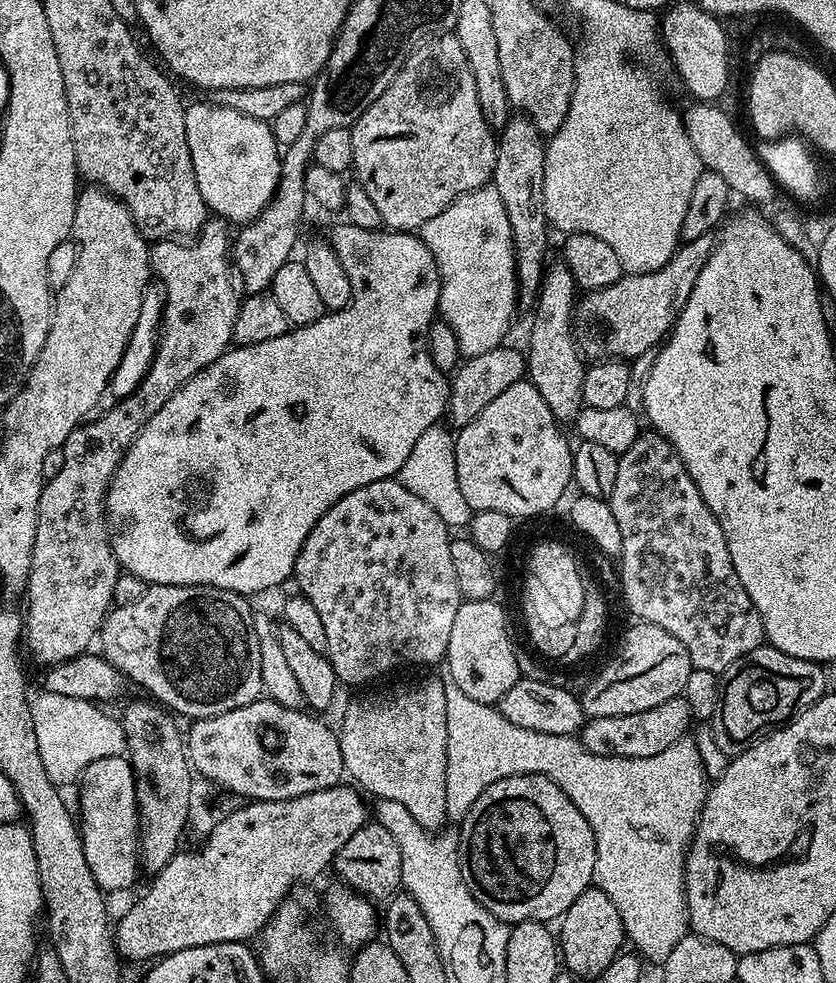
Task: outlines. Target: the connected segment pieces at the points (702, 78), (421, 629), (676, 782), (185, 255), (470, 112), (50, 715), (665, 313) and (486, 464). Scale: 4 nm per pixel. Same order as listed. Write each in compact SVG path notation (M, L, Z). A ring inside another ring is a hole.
M695 2L688 4L673 3L662 16L662 44L668 47L672 55L672 64L680 75L682 83L688 87L688 92L700 102L716 102L719 96L728 88L728 36L719 19L700 9Z
M399 479L379 480L370 482L370 486L362 486L350 494L346 494L310 530L306 542L296 559L296 570L294 579L299 595L310 598L311 604L318 609L318 614L322 617L322 623L326 630L327 657L332 664L332 669L337 681L341 685L349 684L352 688L360 688L363 684L372 684L375 680L380 680L383 676L388 676L391 672L396 672L399 668L412 668L415 664L436 664L445 659L450 646L450 629L454 626L454 617L458 614L458 606L462 602L460 587L458 586L458 574L454 574L454 561L450 558L450 542L453 537L447 524L418 498L418 494L410 494L406 486L402 486Z
M450 682L445 683L444 693L446 694L446 738L448 739L446 742L446 812L448 820L462 822L466 818L470 806L474 806L474 802L478 802L480 795L490 785L502 778L510 778L511 776L545 776L550 778L564 791L566 798L570 798L570 802L574 802L574 806L578 806L582 818L586 818L586 822L590 822L590 830L594 830L596 861L594 862L592 884L600 888L602 894L606 894L606 898L610 898L610 902L614 902L614 906L618 906L618 918L622 918L624 934L630 944L633 944L631 947L647 963L649 960L650 963L656 964L656 966L663 965L664 960L670 958L670 950L674 950L674 946L678 946L678 942L682 942L682 938L689 935L690 932L688 903L684 893L684 863L688 857L688 847L692 844L692 835L696 833L696 822L700 819L700 811L704 805L704 799L708 797L708 789L710 787L710 778L703 768L702 757L694 740L685 738L674 742L674 746L666 746L666 750L662 750L662 754L654 754L650 758L603 756L586 750L586 746L581 744L576 736L538 734L538 730L522 730L522 726L514 726L514 722L508 722L500 713L499 707L483 704L482 702L474 702L474 698L462 694L462 690L458 690L458 686L454 686Z
M212 218L187 242L169 238L155 241L151 245L148 262L155 279L157 276L164 287L164 321L160 324L160 345L156 348L156 357L153 358L144 381L125 400L118 401L116 408L110 409L105 416L97 415L79 424L70 438L66 438L62 470L47 480L42 490L26 589L26 648L27 651L28 648L32 651L33 658L43 666L61 664L75 656L85 655L91 649L88 647L97 643L100 627L114 607L114 586L122 569L112 549L106 501L108 488L112 485L112 475L128 453L129 446L148 420L158 414L166 402L170 402L170 398L183 384L206 370L206 366L227 352L233 343L234 322L238 318L242 296L241 293L236 293L236 284L232 281L234 265L230 259L228 228L225 221Z
M454 34L433 36L425 40L419 48L415 48L406 58L402 70L398 70L394 82L390 82L390 86L386 86L384 93L356 119L356 123L352 125L350 131L354 142L352 168L354 173L356 172L355 179L364 187L366 194L370 194L370 199L374 201L378 214L382 214L385 229L415 233L430 219L442 214L460 196L485 187L492 179L496 161L497 137L494 135L494 129L484 120L482 106L478 104L478 86L474 84L474 74L470 71L470 62L466 62L466 50L462 50L462 42L458 42L458 38Z
M41 691L40 697L32 700L32 717L34 718L34 735L38 737L38 750L42 754L42 766L46 766L46 774L50 774L53 784L65 786L75 785L83 776L90 762L98 762L98 758L125 755L124 725L116 720L101 705L82 698L65 698L63 694Z
M712 234L694 238L681 243L669 263L658 270L641 276L623 275L618 282L614 282L610 286L593 292L584 292L574 309L574 331L581 353L592 362L602 360L633 362L640 356L649 355L671 333L672 325L676 323L678 309L690 298L690 290L694 290L694 282L698 278L702 266L706 266L712 249L716 247L717 243L717 237Z
M525 378L514 382L514 386L502 390L474 422L470 422L464 428L455 433L456 465L458 466L458 487L462 489L462 495L472 507L473 513L486 510L498 510L502 514L513 518L519 516L540 516L548 512L564 496L568 484L573 483L572 478L572 454L573 445L568 445L568 436L564 432L560 421L554 418L550 412L550 406L546 406L542 394Z

